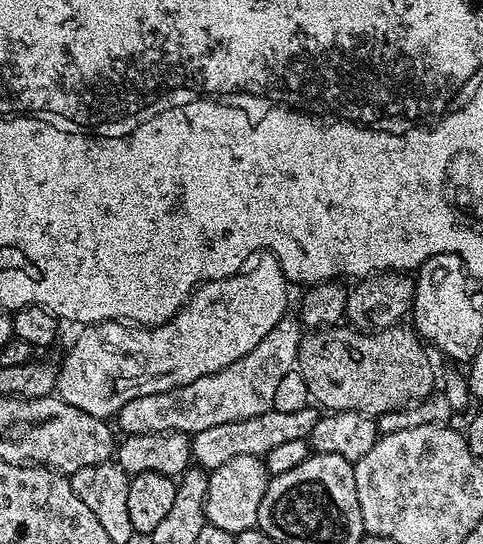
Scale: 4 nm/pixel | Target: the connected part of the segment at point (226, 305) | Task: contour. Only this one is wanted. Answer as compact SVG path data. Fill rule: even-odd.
M264 251L234 276L205 281L185 301L183 309L166 323L141 327L122 321L99 321L97 325L85 325L69 347L64 362L59 362L55 392L70 403L70 407L78 407L78 411L86 411L86 415L108 419L126 407L130 399L169 393L171 389L194 383L194 379L202 379L202 375L222 371L230 367L230 363L238 363L242 355L250 355L250 351L274 331L276 324L289 312L288 288L290 282L278 259Z

